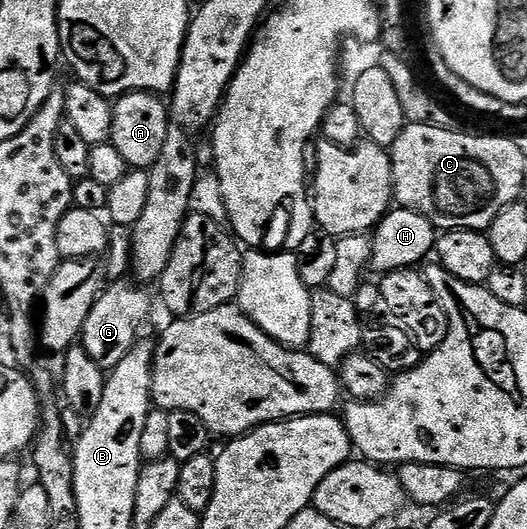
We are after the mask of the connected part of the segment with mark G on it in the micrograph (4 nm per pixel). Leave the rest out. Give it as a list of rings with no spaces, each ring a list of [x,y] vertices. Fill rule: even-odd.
[[[132,282],[126,283],[109,283],[97,295],[79,338],[79,343],[86,354],[90,354],[90,359],[98,362],[98,366],[105,370],[118,366],[118,362],[122,362],[122,358],[130,352],[141,337],[140,327],[147,322],[148,311],[152,308],[152,300],[144,293],[147,291],[143,287]]]

